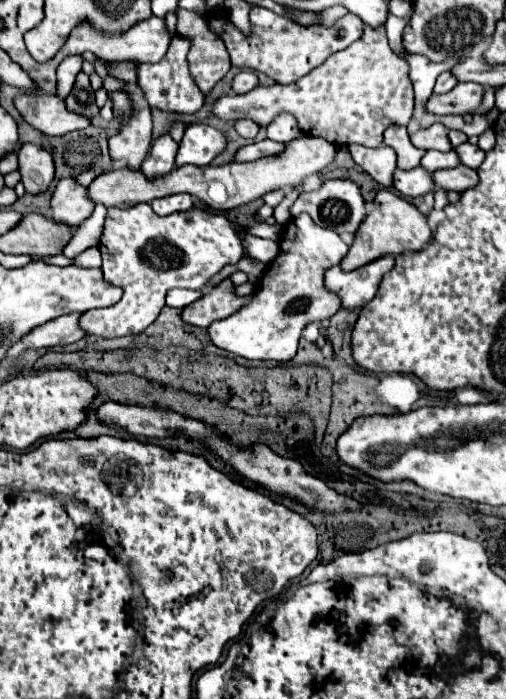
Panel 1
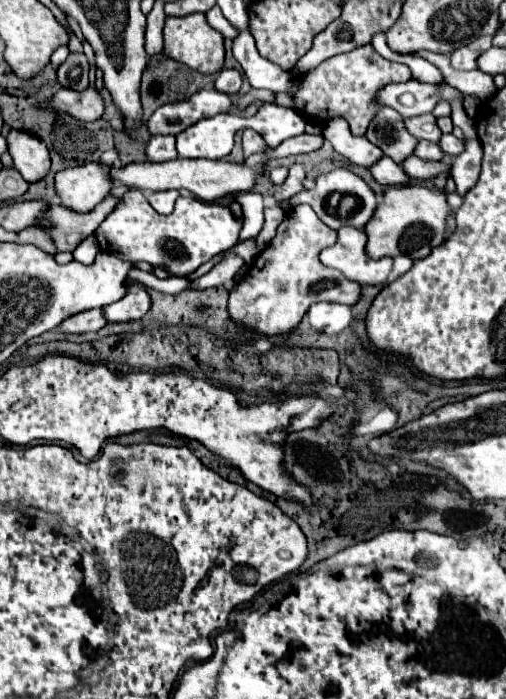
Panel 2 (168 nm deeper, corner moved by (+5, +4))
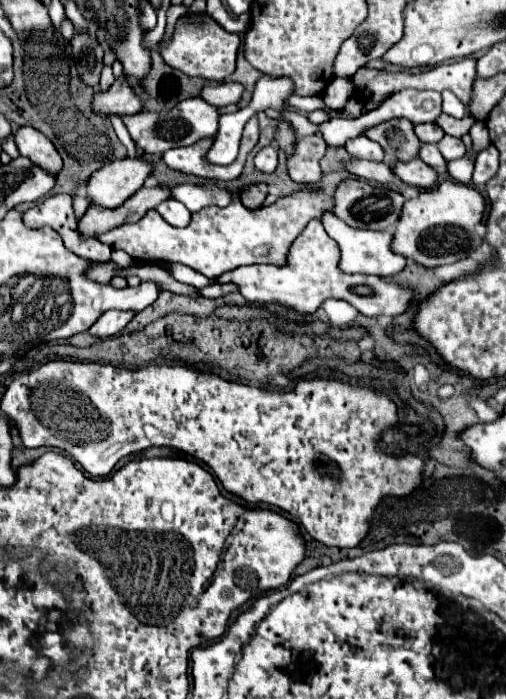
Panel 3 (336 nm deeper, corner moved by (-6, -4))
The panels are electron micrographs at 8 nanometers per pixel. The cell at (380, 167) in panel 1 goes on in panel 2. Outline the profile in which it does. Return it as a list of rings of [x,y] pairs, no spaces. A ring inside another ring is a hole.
[[[341,118],[327,122],[323,126],[323,136],[351,164],[371,168],[383,156],[381,148],[377,148],[375,144],[371,144],[365,136],[351,136],[349,124],[345,120],[341,120]]]

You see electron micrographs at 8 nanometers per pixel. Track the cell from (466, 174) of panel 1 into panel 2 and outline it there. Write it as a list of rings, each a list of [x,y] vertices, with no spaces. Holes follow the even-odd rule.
[[[409,156],[405,162],[403,162],[403,168],[405,172],[411,176],[411,178],[419,178],[419,180],[429,180],[429,178],[435,178],[439,176],[441,172],[443,174],[451,174],[451,166],[447,162],[427,162],[427,160],[421,160],[417,156]]]

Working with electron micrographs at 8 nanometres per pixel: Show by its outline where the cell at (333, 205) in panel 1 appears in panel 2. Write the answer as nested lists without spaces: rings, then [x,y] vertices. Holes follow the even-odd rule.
[[[335,168],[333,172],[329,174],[321,174],[317,178],[317,184],[315,188],[311,190],[301,190],[299,194],[295,194],[293,198],[281,202],[279,206],[283,210],[291,208],[291,206],[297,206],[297,204],[309,204],[315,214],[319,216],[319,220],[323,224],[327,224],[329,228],[333,230],[339,230],[341,226],[355,226],[355,228],[363,228],[369,218],[373,216],[373,210],[377,206],[377,200],[375,200],[375,194],[369,190],[369,186],[359,178],[355,176],[351,170],[347,168]]]

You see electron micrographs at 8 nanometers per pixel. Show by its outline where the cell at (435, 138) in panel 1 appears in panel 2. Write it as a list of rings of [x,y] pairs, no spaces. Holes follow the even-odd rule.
[[[423,114],[417,118],[405,118],[405,128],[417,140],[439,142],[439,138],[441,138],[441,130],[437,128],[437,118],[433,114]]]

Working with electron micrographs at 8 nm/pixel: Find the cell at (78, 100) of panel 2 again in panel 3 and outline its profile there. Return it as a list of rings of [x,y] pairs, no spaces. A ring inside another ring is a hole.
[[[122,76],[112,84],[112,88],[108,92],[98,92],[94,96],[94,110],[102,112],[104,116],[138,114],[142,110],[142,100],[134,94],[132,86]]]

